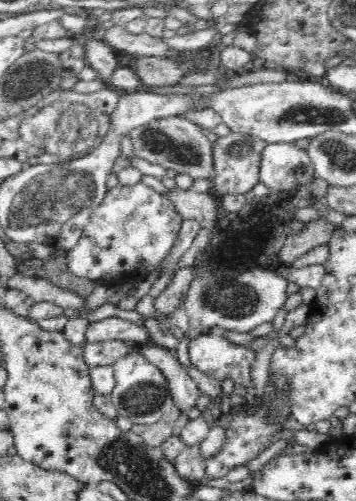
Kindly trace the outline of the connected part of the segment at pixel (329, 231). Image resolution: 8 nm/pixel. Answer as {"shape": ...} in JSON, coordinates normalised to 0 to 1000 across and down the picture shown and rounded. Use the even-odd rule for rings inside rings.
{"shape":[[[885,445],[885,457],[879,457],[885,465],[874,465],[874,453],[868,453],[868,461],[857,457],[831,469],[812,467],[806,477],[801,477],[801,485],[795,485],[795,493],[789,493],[789,501],[784,501],[784,517],[803,531],[820,531],[840,513],[860,509],[874,497],[921,485],[933,477],[930,469],[938,469],[935,457],[944,459],[944,455],[935,449]],[[896,461],[907,461],[907,465],[896,465]]]}

